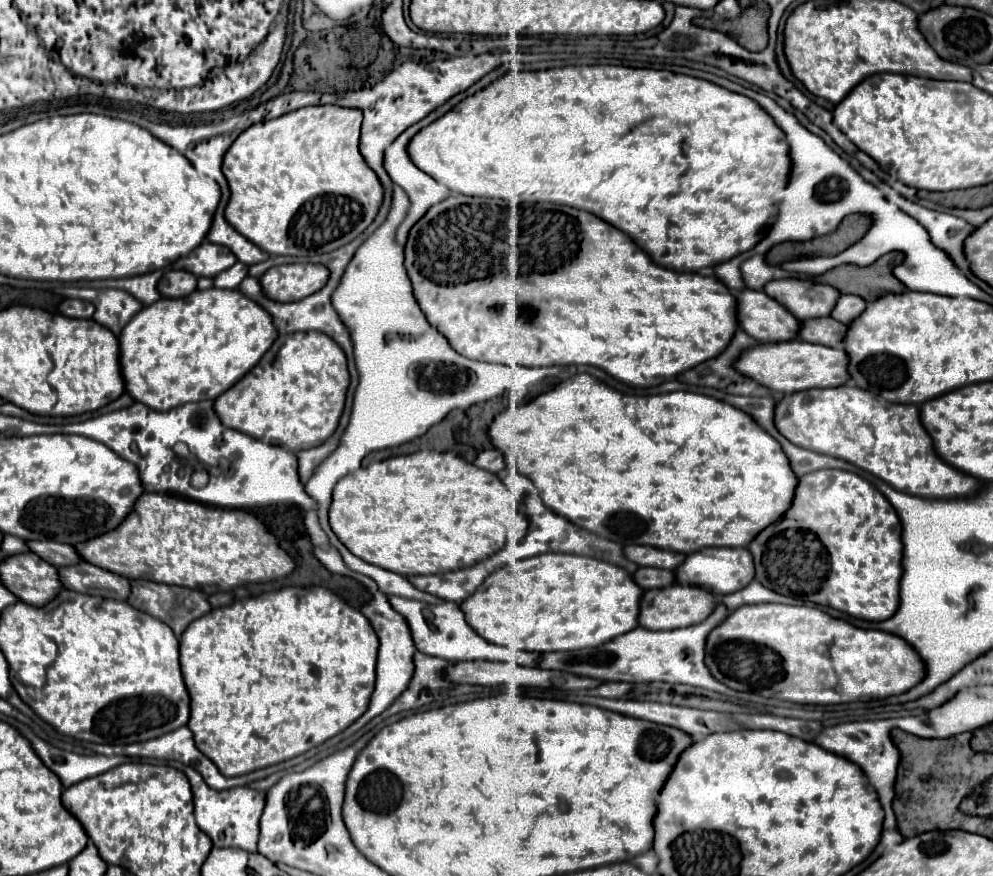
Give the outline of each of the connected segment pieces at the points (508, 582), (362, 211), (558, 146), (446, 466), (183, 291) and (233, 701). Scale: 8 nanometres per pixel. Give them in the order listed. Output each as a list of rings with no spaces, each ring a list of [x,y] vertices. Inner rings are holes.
[[[541,554],[511,562],[489,574],[483,584],[461,602],[461,608],[467,616],[467,624],[471,624],[479,636],[491,642],[491,646],[503,646],[509,654],[572,651],[601,646],[637,628],[641,594],[643,590],[633,582],[633,578],[623,568],[609,562],[577,554]]]
[[[305,106],[243,130],[223,156],[231,198],[225,220],[273,256],[315,256],[355,240],[377,216],[383,188],[359,154],[363,112]]]
[[[565,66],[551,68],[539,72],[519,72],[511,70],[505,76],[491,82],[487,88],[479,90],[473,96],[463,98],[457,108],[449,110],[427,128],[421,128],[415,138],[407,144],[407,154],[411,162],[439,180],[439,184],[447,186],[453,192],[467,196],[489,196],[503,200],[519,200],[519,202],[555,202],[575,206],[579,210],[587,210],[609,224],[615,224],[621,232],[627,232],[639,248],[643,248],[655,264],[671,268],[695,272],[703,266],[715,266],[725,260],[735,258],[741,252],[751,250],[767,232],[773,216],[777,192],[787,184],[787,176],[791,170],[789,164],[789,146],[785,134],[777,128],[771,116],[755,106],[753,100],[733,94],[717,84],[711,84],[701,78],[691,78],[685,74],[675,74],[667,70],[651,70],[651,68],[629,68],[629,66]]]
[[[433,450],[373,462],[367,468],[359,468],[357,472],[343,476],[343,480],[333,488],[329,508],[331,530],[351,554],[401,576],[439,574],[473,566],[505,546],[511,522],[517,528],[517,540],[521,540],[527,530],[527,520],[523,514],[513,510],[509,490],[495,474],[465,462],[453,452]]]
[[[165,270],[163,282],[159,284],[159,294],[163,298],[183,298],[197,288],[197,278],[185,270]]]
[[[289,586],[277,592],[265,592],[255,598],[243,598],[229,606],[213,608],[207,612],[207,616],[201,616],[201,620],[191,622],[183,638],[179,638],[179,664],[181,674],[191,698],[191,716],[187,722],[187,728],[193,732],[195,746],[213,760],[213,764],[219,768],[223,776],[241,776],[271,764],[279,764],[283,760],[289,760],[297,754],[307,752],[309,748],[315,748],[317,744],[329,740],[331,736],[343,732],[347,726],[351,726],[365,710],[375,686],[375,664],[377,664],[377,650],[379,640],[369,624],[369,620],[349,604],[345,604],[339,596],[335,596],[331,590],[321,586]]]

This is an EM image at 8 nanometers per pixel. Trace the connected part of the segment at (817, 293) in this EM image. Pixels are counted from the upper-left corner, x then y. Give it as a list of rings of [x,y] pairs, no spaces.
[[[773,280],[765,284],[765,294],[785,306],[797,320],[829,316],[839,292],[833,286],[813,284],[809,280]]]

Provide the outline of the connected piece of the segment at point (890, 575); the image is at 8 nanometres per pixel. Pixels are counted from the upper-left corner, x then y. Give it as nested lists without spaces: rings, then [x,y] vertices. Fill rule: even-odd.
[[[817,470],[817,472],[809,472],[807,476],[801,476],[795,488],[795,496],[791,502],[791,508],[771,526],[767,526],[763,532],[759,532],[759,536],[755,536],[755,540],[749,544],[749,552],[753,554],[753,564],[755,564],[755,580],[759,580],[759,584],[763,584],[765,588],[771,588],[773,592],[779,592],[783,596],[799,596],[801,600],[809,600],[821,606],[831,606],[835,610],[841,610],[849,616],[857,616],[863,620],[883,620],[895,614],[897,606],[899,606],[899,580],[901,580],[901,552],[903,552],[903,544],[901,544],[901,522],[897,518],[895,508],[889,504],[889,500],[867,480],[863,480],[861,476],[847,472],[847,470]],[[823,472],[829,472],[829,480],[825,482],[823,488]]]

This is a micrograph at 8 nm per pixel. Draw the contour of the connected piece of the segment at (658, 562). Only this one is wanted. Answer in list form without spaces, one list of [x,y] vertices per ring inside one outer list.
[[[629,544],[629,546],[623,546],[623,552],[631,562],[639,566],[653,566],[653,568],[665,568],[665,570],[675,570],[685,560],[685,554],[669,552],[653,546]]]

